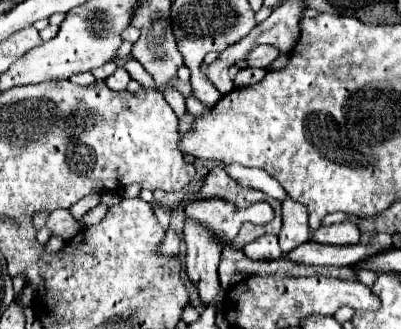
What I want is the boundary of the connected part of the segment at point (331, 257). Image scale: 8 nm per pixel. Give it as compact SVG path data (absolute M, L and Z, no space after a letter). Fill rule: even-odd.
M304 242L302 246L296 246L296 250L284 254L284 258L290 262L304 262L314 266L354 266L356 262L374 256L382 250L384 248L380 246L364 246L364 244L328 246L318 242Z

